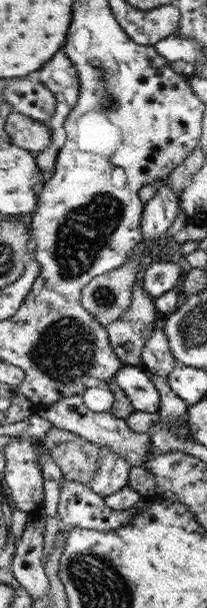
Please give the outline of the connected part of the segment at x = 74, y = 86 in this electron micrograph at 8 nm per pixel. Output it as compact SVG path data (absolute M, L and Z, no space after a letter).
M60 50L36 77L49 86L58 98L58 112L48 121L52 131L65 128L68 117L80 102L80 93L82 93L80 72L75 62L68 57L68 50Z

